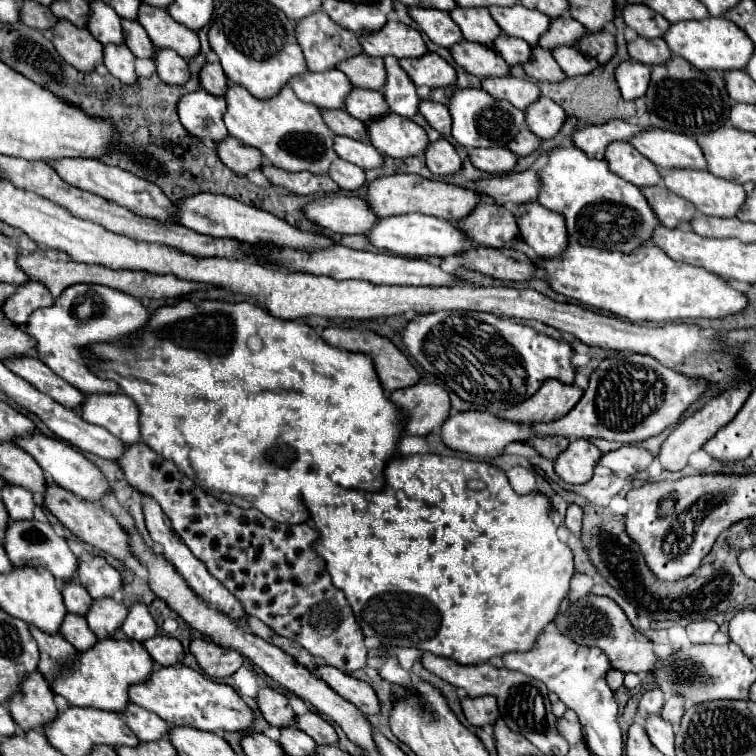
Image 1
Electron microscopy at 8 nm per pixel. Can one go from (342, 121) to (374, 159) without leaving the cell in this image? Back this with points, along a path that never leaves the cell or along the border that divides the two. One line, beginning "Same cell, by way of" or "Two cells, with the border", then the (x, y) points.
Two cells, with the border (337, 135), (347, 136), (348, 138), (359, 140), (360, 142), (370, 143)

